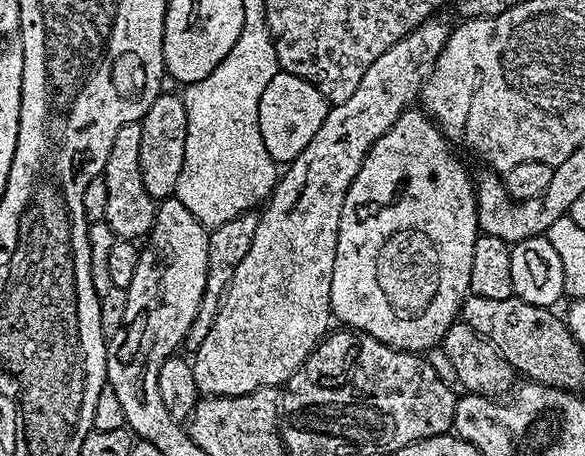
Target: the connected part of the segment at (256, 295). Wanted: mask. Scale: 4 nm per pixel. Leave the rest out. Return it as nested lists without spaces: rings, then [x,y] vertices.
[[[430,17],[426,19],[410,35],[405,35],[398,43],[391,45],[391,49],[387,49],[387,53],[383,53],[383,57],[377,58],[372,63],[371,69],[367,69],[367,73],[363,73],[363,81],[359,81],[359,86],[355,88],[355,93],[351,93],[351,97],[347,97],[347,101],[335,103],[330,106],[323,125],[319,125],[319,133],[315,133],[315,137],[311,137],[307,149],[303,149],[303,153],[299,153],[299,157],[295,157],[293,162],[288,164],[280,172],[277,186],[274,187],[273,194],[269,196],[267,202],[264,204],[263,210],[265,212],[260,212],[257,228],[255,229],[255,237],[251,240],[251,249],[247,249],[247,257],[243,257],[243,261],[239,261],[239,269],[235,269],[229,286],[225,289],[221,306],[217,308],[215,325],[211,325],[211,333],[207,333],[207,338],[203,341],[203,345],[199,345],[199,349],[192,356],[191,362],[193,364],[193,372],[195,373],[195,385],[202,396],[246,395],[252,391],[259,390],[261,387],[280,388],[289,382],[290,377],[300,369],[303,361],[307,361],[307,357],[316,349],[317,344],[325,338],[327,332],[330,330],[331,277],[335,269],[337,234],[339,233],[339,221],[343,213],[343,201],[347,197],[347,189],[351,189],[351,181],[355,181],[355,177],[359,173],[359,169],[363,165],[367,153],[375,145],[375,141],[379,141],[379,137],[383,137],[383,133],[387,133],[387,129],[391,129],[391,125],[395,125],[397,118],[412,104],[409,102],[412,99],[414,102],[420,96],[421,86],[425,84],[425,78],[433,71],[435,61],[445,47],[451,30],[450,24],[447,25],[443,20],[437,18],[441,17]]]

